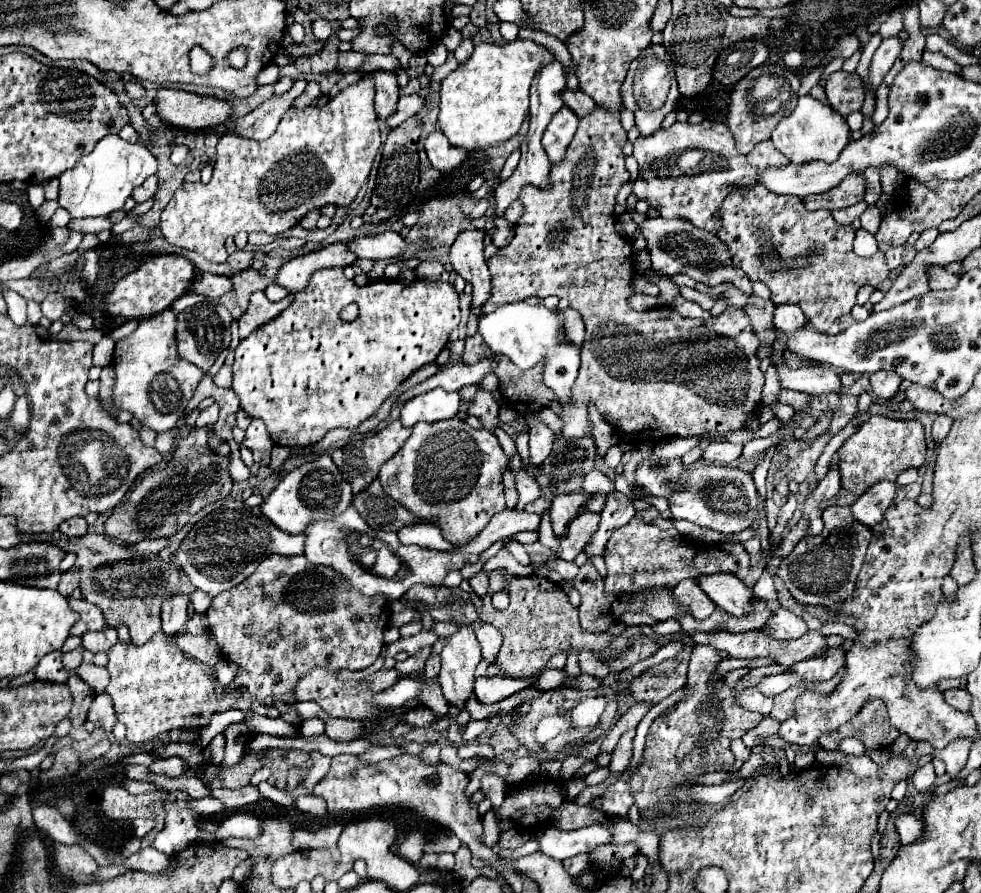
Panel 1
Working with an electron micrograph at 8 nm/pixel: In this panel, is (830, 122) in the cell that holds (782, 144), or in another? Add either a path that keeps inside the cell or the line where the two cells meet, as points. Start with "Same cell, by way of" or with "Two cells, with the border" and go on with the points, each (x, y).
Same cell, by way of (828, 123)

